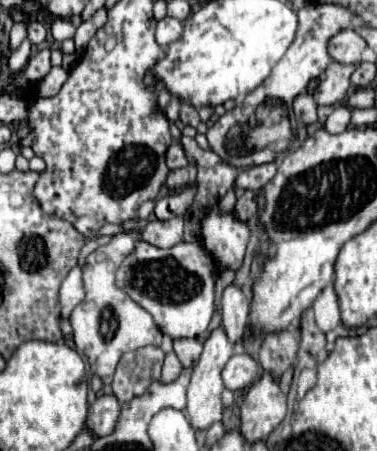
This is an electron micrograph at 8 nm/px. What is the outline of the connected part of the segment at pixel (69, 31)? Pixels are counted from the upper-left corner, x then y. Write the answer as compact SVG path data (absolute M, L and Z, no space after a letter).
M49 16L51 18L51 32L53 32L53 38L57 38L59 42L67 40L67 38L73 38L75 34L75 26L69 22L69 20L63 20L63 18L57 18L57 16Z

